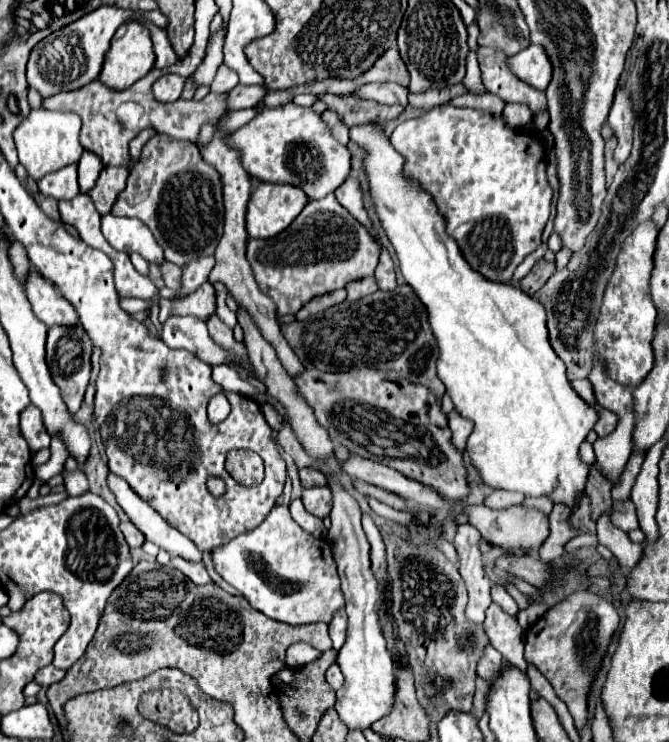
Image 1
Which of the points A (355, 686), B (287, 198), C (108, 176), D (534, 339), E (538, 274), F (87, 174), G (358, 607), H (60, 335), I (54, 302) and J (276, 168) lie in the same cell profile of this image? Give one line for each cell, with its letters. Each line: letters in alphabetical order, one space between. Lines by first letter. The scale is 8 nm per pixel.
A G
B
C
D
E
F
H
I
J

